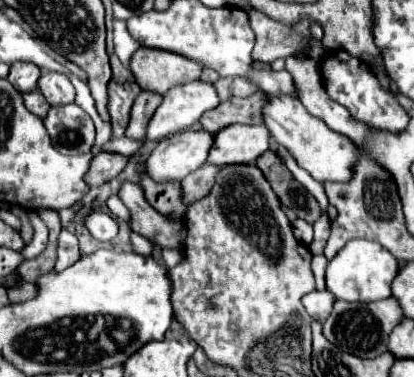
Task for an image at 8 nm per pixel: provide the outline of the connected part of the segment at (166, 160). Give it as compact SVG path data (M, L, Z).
M190 128L184 132L176 132L158 142L150 158L146 160L146 172L158 180L184 180L190 172L198 170L214 144L214 134Z

